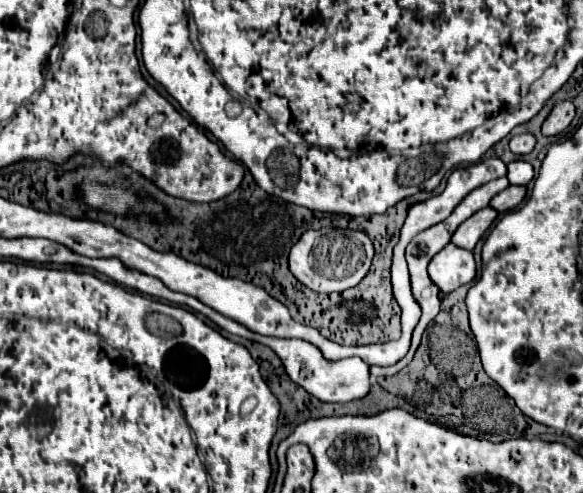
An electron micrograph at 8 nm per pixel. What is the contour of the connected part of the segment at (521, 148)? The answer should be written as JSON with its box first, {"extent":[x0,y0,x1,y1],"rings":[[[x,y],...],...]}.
{"extent":[509,133,535,155],"rings":[[[531,133],[515,135],[515,137],[511,137],[511,141],[509,141],[509,149],[511,149],[515,155],[531,153],[533,147],[535,147],[535,137],[533,137]]]}

